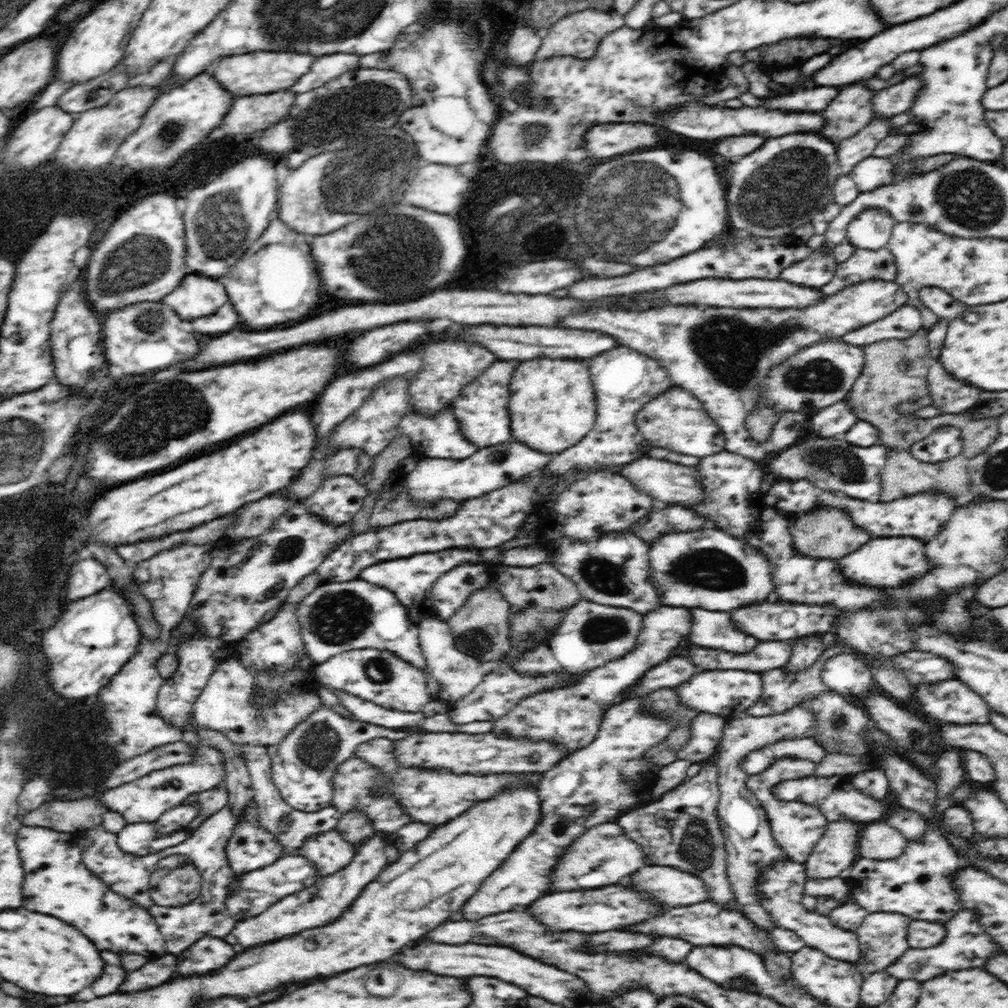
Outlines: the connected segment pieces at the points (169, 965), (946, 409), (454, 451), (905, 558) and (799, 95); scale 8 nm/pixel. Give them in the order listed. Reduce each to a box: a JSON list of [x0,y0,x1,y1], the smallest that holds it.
[[118,954,176,992],[927,359,982,414],[397,405,477,460],[838,537,932,589],[740,88,838,112]]

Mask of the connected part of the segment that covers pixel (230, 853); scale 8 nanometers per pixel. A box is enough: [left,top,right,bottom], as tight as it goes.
[226,800,284,875]

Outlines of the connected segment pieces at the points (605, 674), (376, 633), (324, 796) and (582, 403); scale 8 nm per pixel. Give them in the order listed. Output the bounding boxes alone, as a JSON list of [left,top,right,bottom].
[[491,606,690,753],[297,579,440,698],[271,706,406,812],[509,358,596,455]]

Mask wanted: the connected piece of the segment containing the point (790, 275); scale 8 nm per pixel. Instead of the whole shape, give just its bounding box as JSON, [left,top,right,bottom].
[780,244,837,289]

